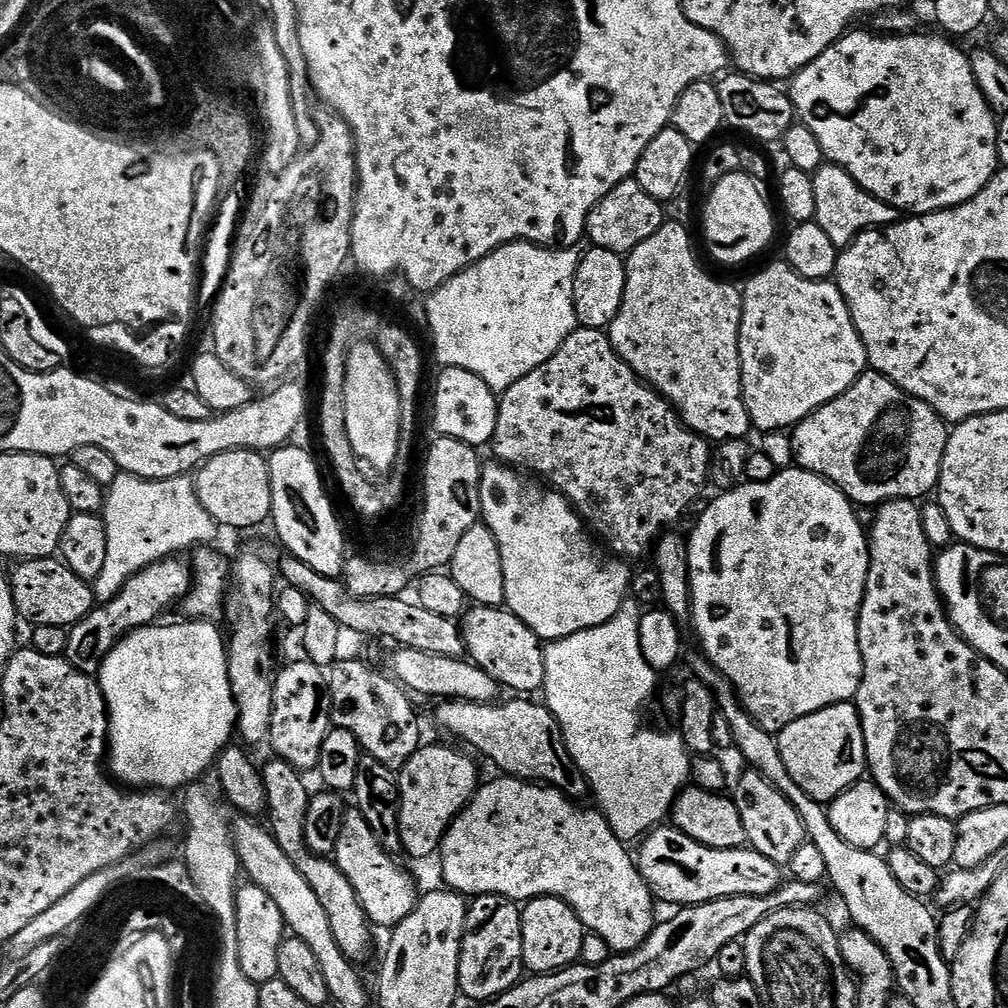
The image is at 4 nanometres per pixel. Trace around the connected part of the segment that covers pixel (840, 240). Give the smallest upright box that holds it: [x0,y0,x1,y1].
[811,162,898,250]

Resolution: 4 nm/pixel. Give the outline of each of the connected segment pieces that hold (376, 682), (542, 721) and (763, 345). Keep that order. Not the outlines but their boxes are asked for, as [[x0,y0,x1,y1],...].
[[326,659,422,769],[436,698,590,802],[740,262,868,432]]

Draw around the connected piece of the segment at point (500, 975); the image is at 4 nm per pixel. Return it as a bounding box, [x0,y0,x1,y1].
[458,896,525,1002]

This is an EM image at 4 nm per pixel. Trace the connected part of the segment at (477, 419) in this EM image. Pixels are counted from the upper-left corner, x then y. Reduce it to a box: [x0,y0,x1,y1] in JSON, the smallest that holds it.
[432,367,500,450]

